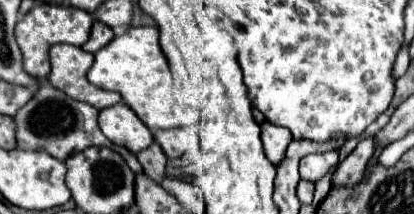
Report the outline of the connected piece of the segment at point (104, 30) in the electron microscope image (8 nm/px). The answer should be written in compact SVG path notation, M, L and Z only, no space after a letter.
M94 21L92 31L90 31L90 39L82 45L82 49L88 51L88 53L96 53L104 45L108 45L112 39L114 39L114 31L108 25L102 25L100 21Z

